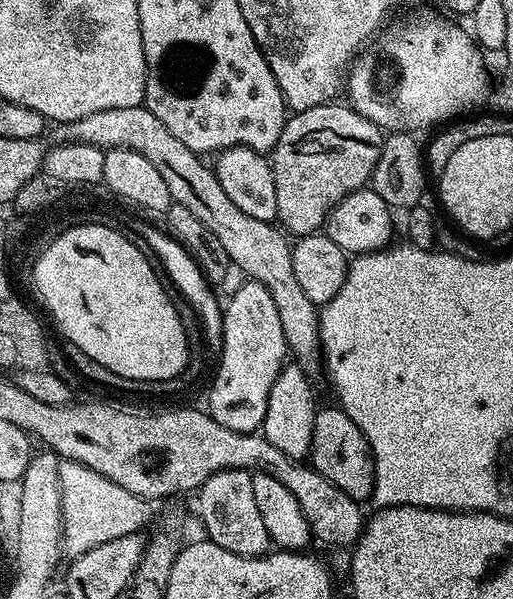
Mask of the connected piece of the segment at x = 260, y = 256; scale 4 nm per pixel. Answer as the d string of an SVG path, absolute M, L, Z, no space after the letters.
M143 105L126 109L102 109L69 123L55 124L51 131L51 142L56 145L85 143L103 147L105 151L121 147L134 153L142 153L142 157L146 157L146 161L150 161L150 165L158 169L162 181L166 181L166 189L170 189L172 201L196 214L198 221L218 238L229 262L235 268L237 266L244 273L243 276L264 284L270 291L291 356L306 371L319 368L322 361L319 310L317 304L310 301L310 297L303 292L302 285L294 274L289 238L273 222L259 221L245 215L222 189L215 170L209 164L207 167L197 152L182 145L182 141L178 141L178 137L174 137L174 133L170 133L170 129L166 129L166 125L158 121L158 117L154 117L154 113L150 113Z

